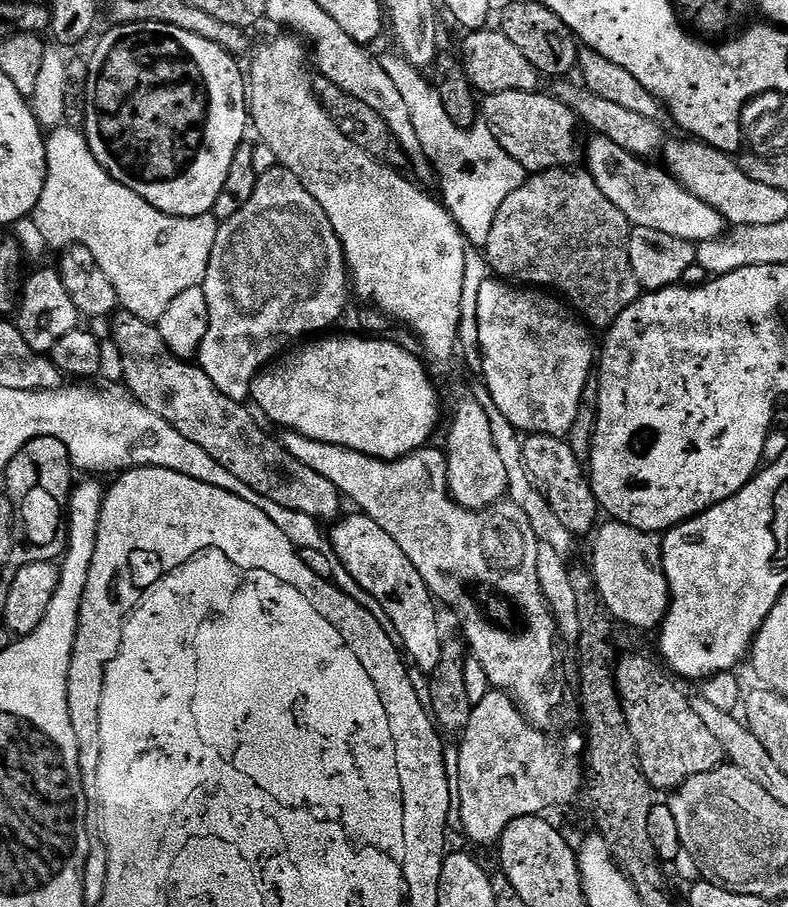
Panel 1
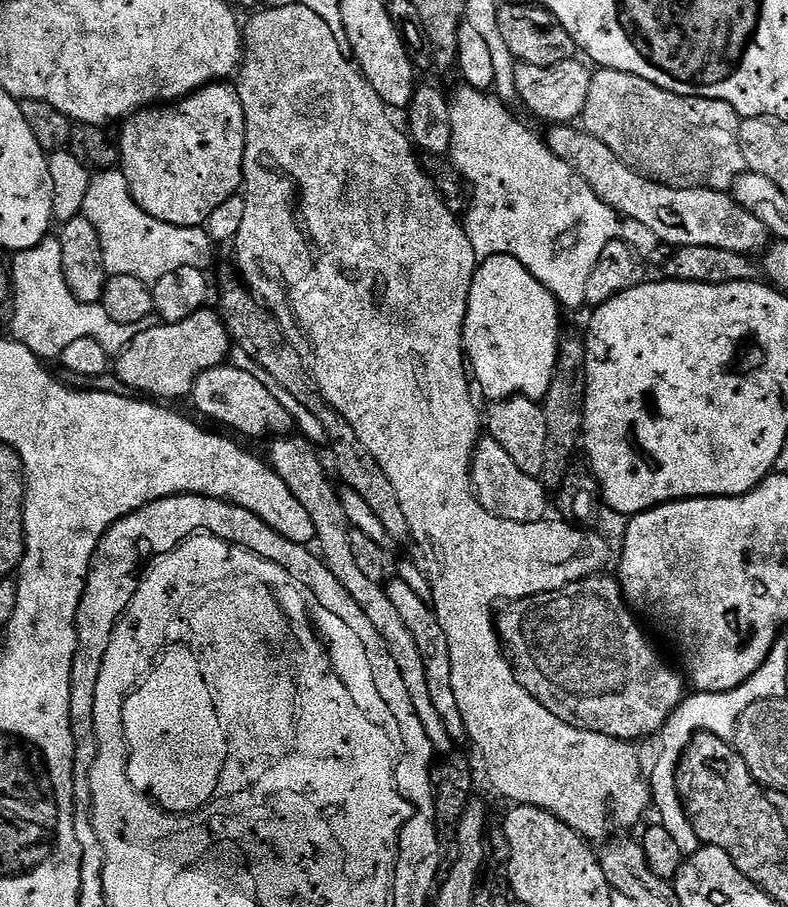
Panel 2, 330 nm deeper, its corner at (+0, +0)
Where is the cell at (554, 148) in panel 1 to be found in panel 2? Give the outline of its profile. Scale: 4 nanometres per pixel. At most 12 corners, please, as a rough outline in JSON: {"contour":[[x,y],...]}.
{"contour":[[583,127],[548,149],[661,245],[760,254],[768,228],[728,192],[639,176]]}

